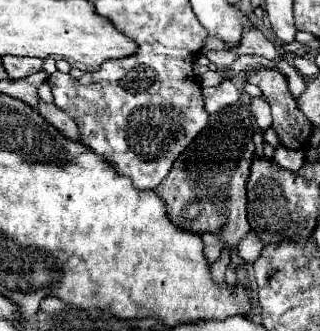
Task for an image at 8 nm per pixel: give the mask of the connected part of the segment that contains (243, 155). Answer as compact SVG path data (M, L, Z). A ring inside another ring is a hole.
M225 108L209 116L209 124L187 146L185 152L173 162L171 172L157 186L155 194L165 202L169 220L187 232L203 234L213 232L221 236L225 248L231 248L231 264L235 270L245 262L237 254L239 242L251 232L247 222L247 196L245 182L249 178L249 166L255 154L251 140L255 126L247 108Z

